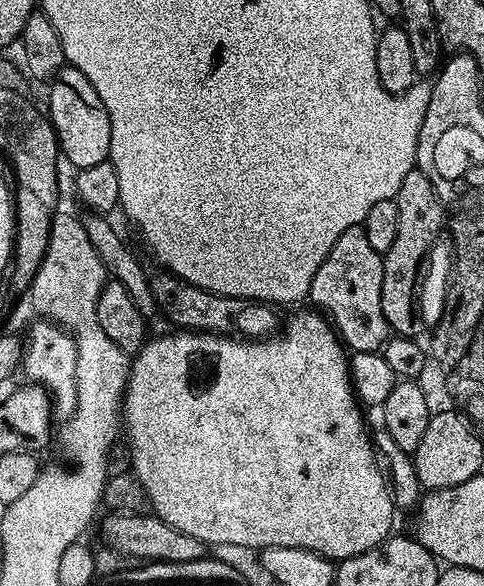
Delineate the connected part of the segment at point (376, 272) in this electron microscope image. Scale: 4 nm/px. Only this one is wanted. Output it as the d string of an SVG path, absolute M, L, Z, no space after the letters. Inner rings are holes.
M354 225L328 251L328 259L320 263L320 271L312 275L308 301L334 326L343 346L354 353L376 353L390 340L392 330L384 319L380 299L380 283L384 279L382 254L368 244L361 225Z

